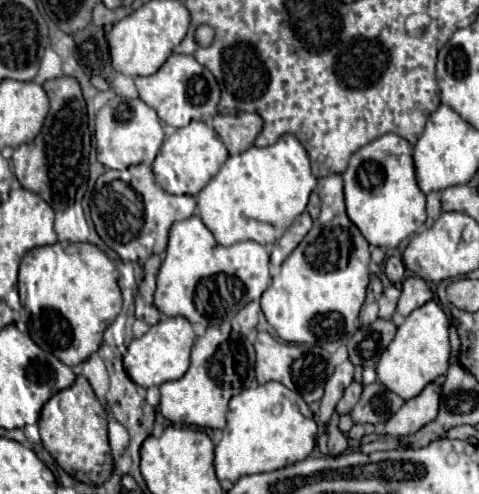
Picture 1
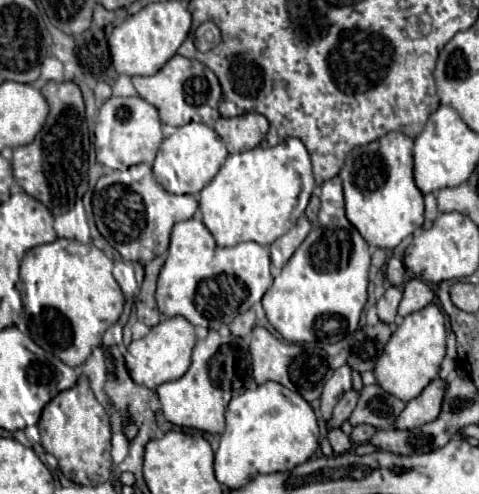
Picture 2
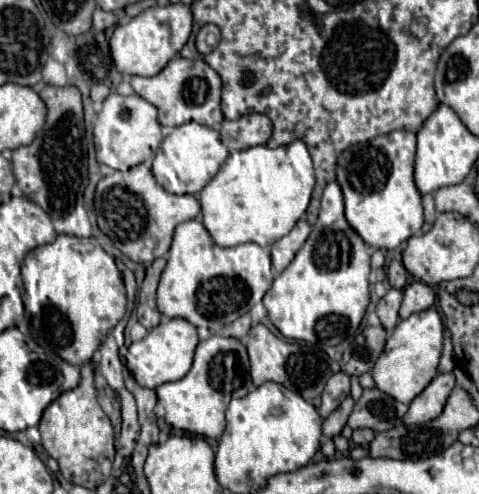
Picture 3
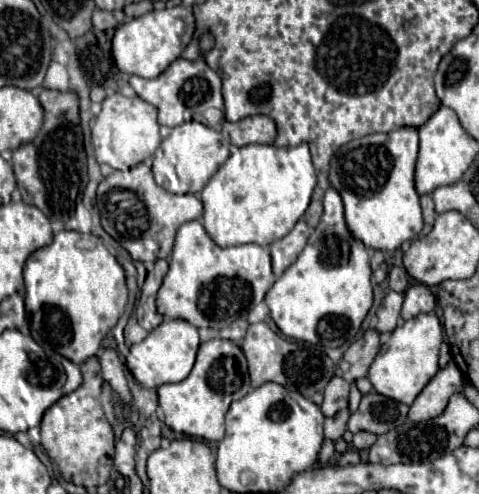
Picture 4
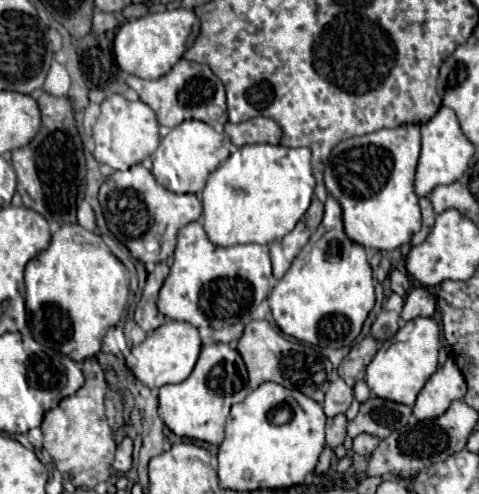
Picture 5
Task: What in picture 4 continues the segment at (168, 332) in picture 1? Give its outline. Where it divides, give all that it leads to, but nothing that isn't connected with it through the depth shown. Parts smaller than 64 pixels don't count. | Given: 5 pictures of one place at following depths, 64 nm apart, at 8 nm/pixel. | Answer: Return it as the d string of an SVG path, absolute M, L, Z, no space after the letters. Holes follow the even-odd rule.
M166 320L158 328L154 328L142 342L130 346L126 366L144 388L158 388L168 382L180 382L190 374L198 346L198 330L192 324L188 324L186 320Z

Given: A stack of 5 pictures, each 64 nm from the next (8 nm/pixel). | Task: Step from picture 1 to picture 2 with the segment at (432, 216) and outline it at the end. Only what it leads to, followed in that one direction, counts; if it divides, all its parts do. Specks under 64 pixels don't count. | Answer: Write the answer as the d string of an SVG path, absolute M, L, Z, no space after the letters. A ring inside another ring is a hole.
M426 194L424 196L426 200L426 222L424 222L424 228L430 228L432 222L438 218L438 206L436 206L436 196L434 194Z

